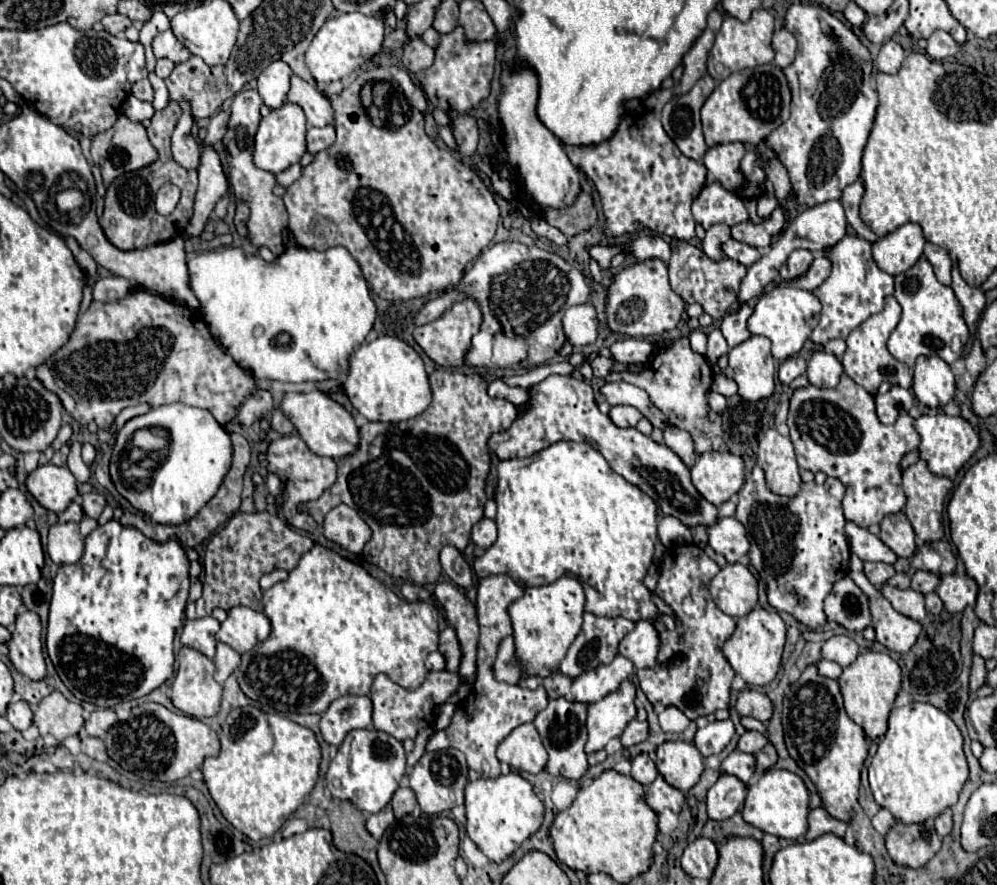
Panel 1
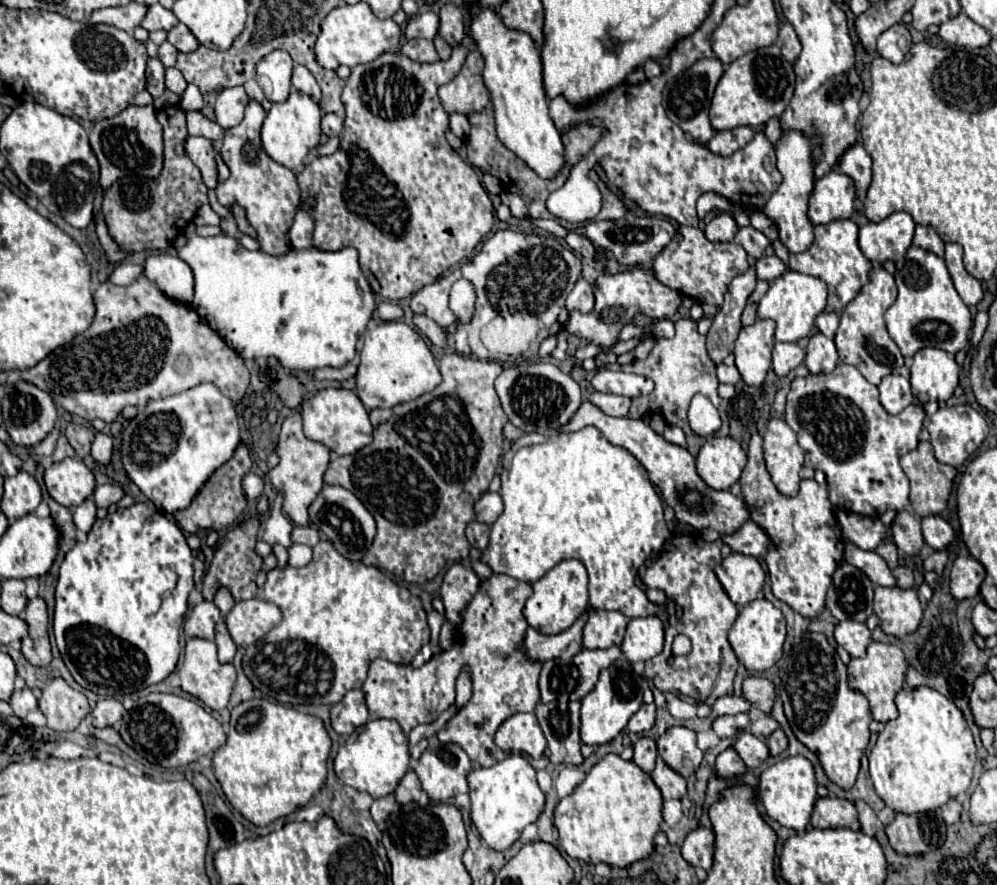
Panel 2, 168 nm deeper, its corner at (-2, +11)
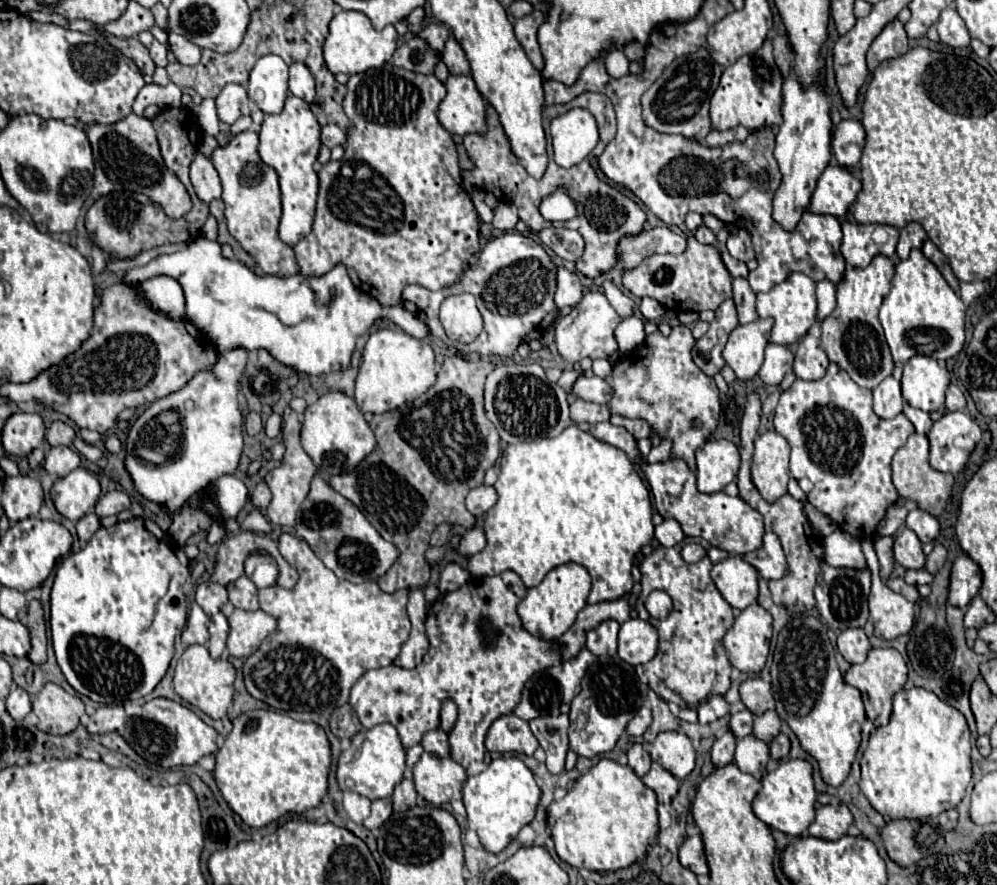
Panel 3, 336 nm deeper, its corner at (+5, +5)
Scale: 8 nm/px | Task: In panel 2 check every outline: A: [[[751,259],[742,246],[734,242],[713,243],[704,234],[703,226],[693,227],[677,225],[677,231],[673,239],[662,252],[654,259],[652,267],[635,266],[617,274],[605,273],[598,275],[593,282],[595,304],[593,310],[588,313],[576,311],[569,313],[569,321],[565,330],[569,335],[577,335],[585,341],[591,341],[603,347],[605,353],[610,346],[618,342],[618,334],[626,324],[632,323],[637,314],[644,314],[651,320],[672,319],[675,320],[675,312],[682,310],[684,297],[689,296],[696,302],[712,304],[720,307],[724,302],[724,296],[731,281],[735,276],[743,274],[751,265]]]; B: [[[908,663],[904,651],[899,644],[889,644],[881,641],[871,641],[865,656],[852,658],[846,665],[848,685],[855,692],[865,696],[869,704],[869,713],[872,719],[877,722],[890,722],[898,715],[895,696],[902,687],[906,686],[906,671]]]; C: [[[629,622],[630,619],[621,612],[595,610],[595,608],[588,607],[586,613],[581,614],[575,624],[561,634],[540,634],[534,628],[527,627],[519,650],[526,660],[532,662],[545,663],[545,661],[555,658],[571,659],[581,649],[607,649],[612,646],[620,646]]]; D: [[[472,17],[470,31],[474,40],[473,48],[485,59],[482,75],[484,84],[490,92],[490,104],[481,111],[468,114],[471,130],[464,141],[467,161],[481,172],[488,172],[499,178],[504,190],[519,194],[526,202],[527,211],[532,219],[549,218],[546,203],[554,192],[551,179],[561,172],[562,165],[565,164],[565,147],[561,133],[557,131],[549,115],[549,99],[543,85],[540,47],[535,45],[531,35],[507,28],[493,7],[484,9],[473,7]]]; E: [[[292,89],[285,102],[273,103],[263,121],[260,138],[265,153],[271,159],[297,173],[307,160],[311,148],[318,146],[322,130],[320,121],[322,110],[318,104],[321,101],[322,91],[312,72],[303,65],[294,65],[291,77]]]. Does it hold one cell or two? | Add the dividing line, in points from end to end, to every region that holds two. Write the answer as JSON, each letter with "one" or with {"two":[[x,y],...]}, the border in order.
{"A":{"two":[[652,267],[653,274],[660,281],[677,289],[684,296]]},"B":"one","C":{"two":[[586,613],[587,617],[581,630],[582,648]]},"D":{"two":[[491,102],[493,122],[498,139],[540,177],[550,180]]},"E":{"two":[[292,87],[294,86],[298,90],[303,91],[317,105]]}}

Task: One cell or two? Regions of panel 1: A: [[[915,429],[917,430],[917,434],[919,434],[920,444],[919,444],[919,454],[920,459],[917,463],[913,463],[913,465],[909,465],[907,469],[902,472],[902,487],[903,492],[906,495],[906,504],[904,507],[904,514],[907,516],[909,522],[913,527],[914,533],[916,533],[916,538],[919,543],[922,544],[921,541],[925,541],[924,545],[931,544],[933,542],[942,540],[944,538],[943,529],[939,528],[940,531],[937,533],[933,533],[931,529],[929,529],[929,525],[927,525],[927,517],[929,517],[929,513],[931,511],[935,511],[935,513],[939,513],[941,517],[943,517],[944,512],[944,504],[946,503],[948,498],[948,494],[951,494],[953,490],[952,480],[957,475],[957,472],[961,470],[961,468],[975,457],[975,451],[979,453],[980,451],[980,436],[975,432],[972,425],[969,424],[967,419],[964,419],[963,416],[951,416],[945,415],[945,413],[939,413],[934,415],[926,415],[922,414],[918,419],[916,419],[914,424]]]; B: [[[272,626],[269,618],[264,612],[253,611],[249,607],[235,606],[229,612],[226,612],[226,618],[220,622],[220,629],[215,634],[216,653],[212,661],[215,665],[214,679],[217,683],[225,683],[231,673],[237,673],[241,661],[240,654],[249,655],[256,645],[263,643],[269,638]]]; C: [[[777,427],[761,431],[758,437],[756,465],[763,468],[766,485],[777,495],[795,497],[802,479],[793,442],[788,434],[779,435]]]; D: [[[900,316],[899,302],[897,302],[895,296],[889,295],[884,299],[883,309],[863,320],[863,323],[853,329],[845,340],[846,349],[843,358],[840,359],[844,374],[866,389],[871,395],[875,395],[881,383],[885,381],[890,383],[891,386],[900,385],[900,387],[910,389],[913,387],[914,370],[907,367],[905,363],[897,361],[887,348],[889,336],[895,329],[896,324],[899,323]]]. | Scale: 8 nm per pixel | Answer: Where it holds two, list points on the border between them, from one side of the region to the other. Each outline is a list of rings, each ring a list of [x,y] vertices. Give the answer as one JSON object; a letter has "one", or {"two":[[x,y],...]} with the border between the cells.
{"A":{"two":[[920,458],[934,474],[946,476],[951,480]]},"B":{"two":[[218,642],[222,641],[240,653]]},"C":"one","D":"one"}

